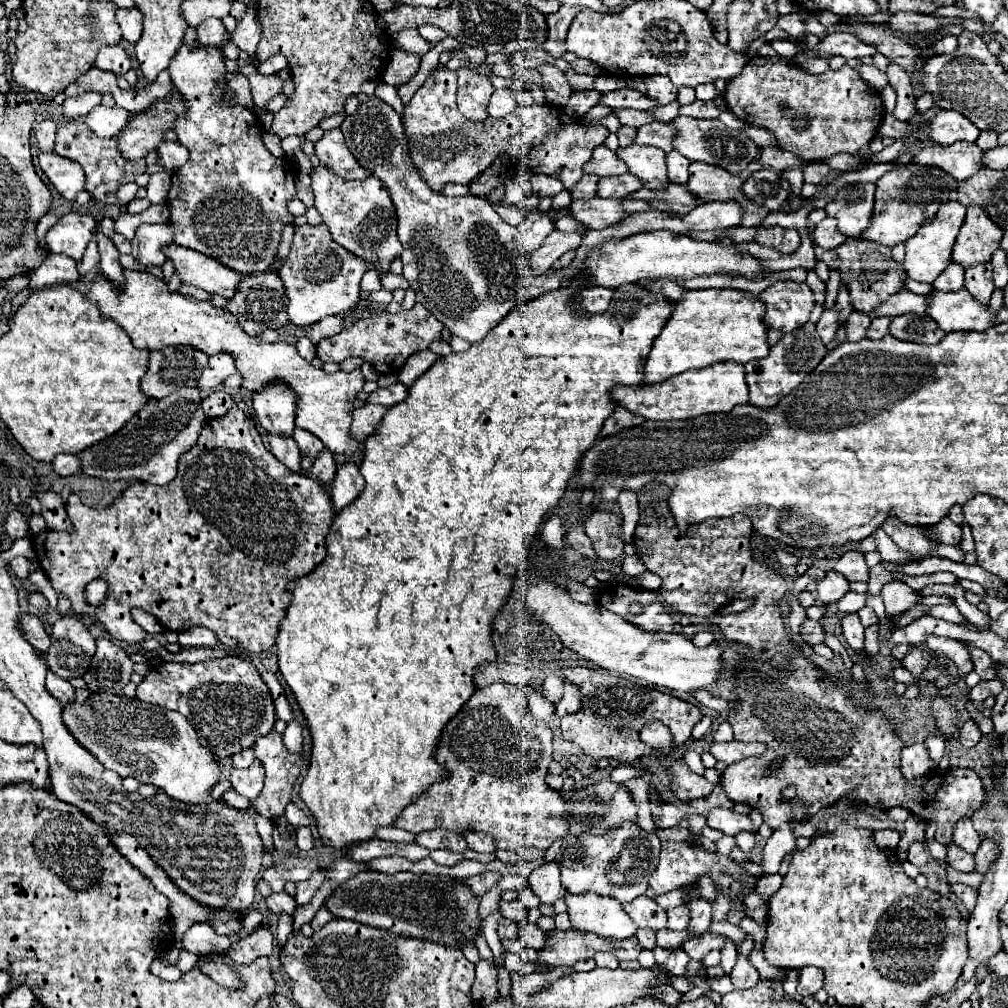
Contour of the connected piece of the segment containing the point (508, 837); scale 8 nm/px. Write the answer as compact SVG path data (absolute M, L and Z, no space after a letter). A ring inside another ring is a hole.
M493 683L485 689L477 689L477 693L461 707L457 717L453 717L445 727L435 753L437 763L447 767L449 777L433 783L425 795L405 807L405 811L395 819L395 825L411 833L447 829L463 835L465 831L483 831L493 835L497 849L507 851L523 851L527 847L549 849L549 845L555 839L565 837L569 829L561 795L545 783L551 753L553 733L545 721L533 717L523 689L507 683Z

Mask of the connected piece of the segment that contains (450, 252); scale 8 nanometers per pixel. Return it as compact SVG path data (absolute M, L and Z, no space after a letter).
M371 95L359 103L357 111L361 111L361 113L351 113L345 117L340 129L344 134L345 141L347 141L349 151L355 155L355 159L365 169L369 169L375 177L379 177L391 193L391 199L395 203L397 217L399 217L397 235L399 235L399 241L403 245L403 253L401 253L403 277L407 279L409 287L415 291L417 303L421 303L425 309L429 309L453 335L465 339L469 343L481 341L489 333L489 329L493 329L519 303L531 301L543 293L559 289L563 285L563 281L569 281L569 277L583 271L587 256L593 251L594 246L602 242L620 241L633 233L657 231L657 229L669 229L673 233L687 233L693 229L725 229L725 227L739 225L743 221L743 215L745 215L745 209L737 201L703 203L703 205L695 207L693 211L689 211L687 215L665 213L665 211L653 208L635 212L627 218L627 221L613 227L604 230L588 230L577 249L575 259L571 261L571 265L567 265L565 269L557 269L553 273L545 271L545 273L537 275L531 269L531 265L527 267L529 261L527 261L525 253L521 253L521 249L517 249L517 241L515 241L517 227L505 223L487 199L473 197L473 195L443 197L439 193L433 193L433 189L429 189L425 185L425 181L421 181L421 173L417 173L417 169L413 169L413 161L409 161L409 147L405 145L405 129L403 129L401 117L393 111L393 107L389 107L377 95Z

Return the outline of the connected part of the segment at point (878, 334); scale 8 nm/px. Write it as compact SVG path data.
M875 317L871 321L871 327L867 331L867 337L869 339L883 339L885 335L889 335L889 321L893 317Z

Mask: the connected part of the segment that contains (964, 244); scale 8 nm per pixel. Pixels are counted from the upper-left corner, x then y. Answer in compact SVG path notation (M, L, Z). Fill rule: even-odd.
M971 205L967 207L965 223L953 247L953 261L965 269L975 263L991 261L993 253L999 249L1001 237L1003 231L985 215L985 209L981 209L981 205Z

